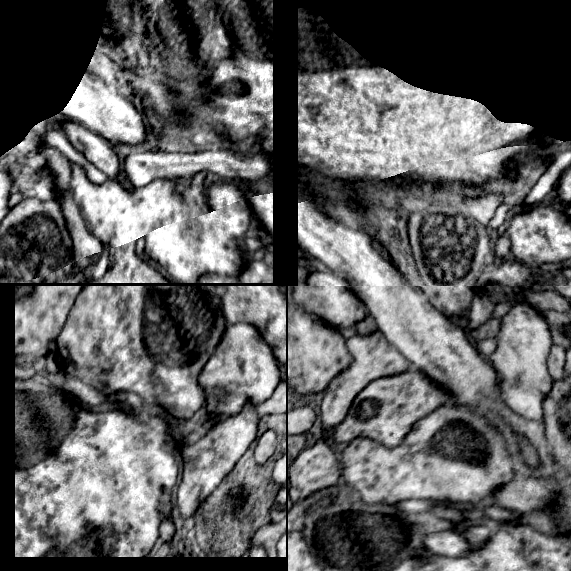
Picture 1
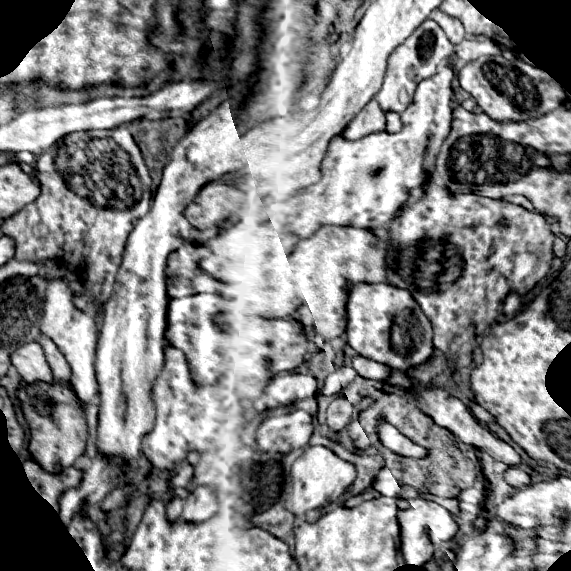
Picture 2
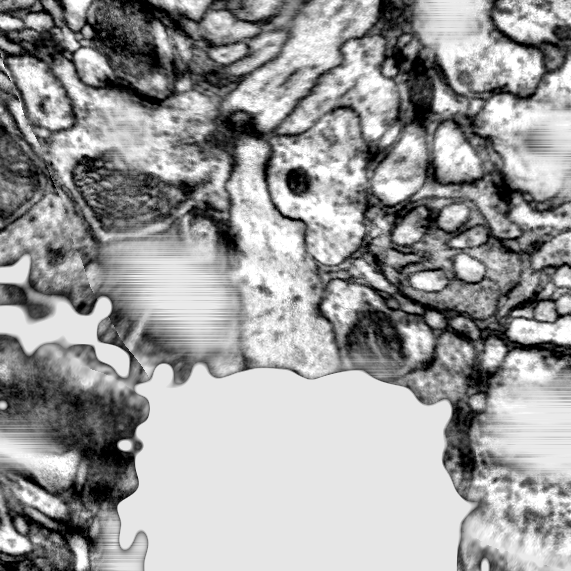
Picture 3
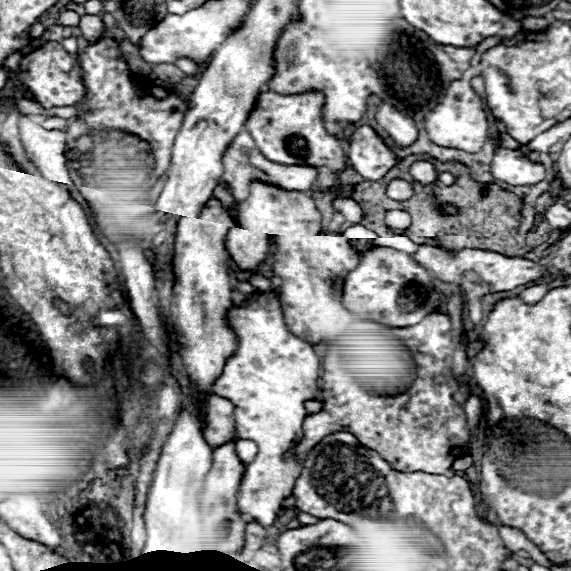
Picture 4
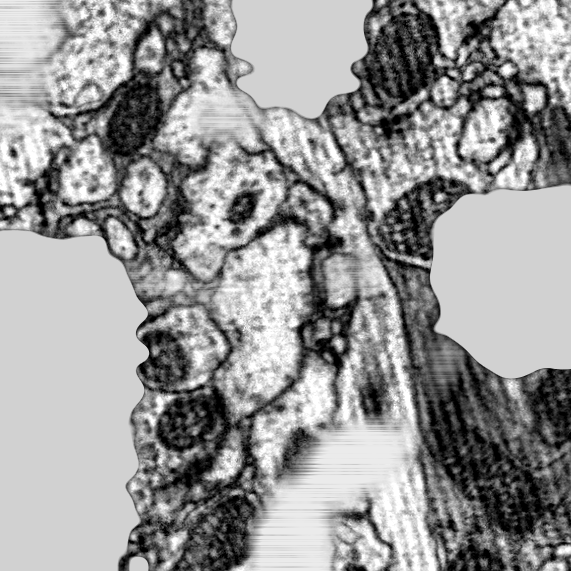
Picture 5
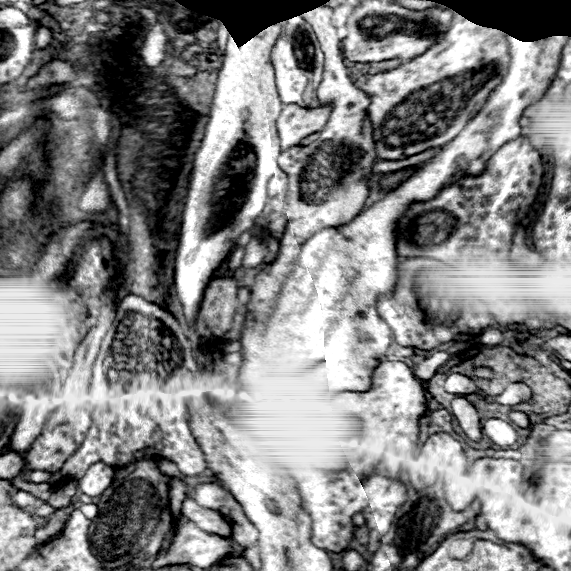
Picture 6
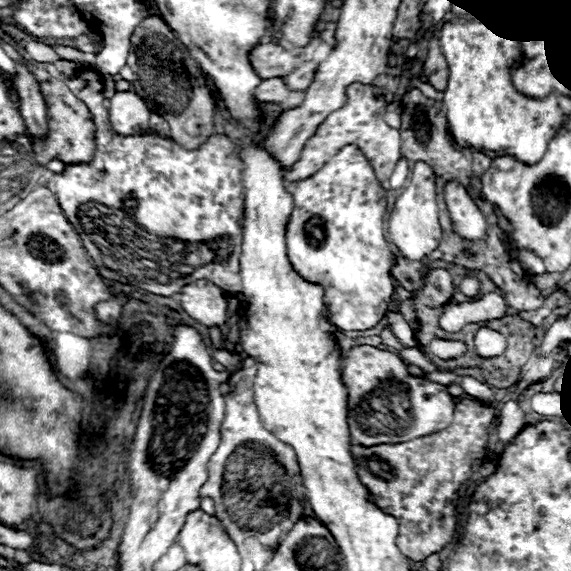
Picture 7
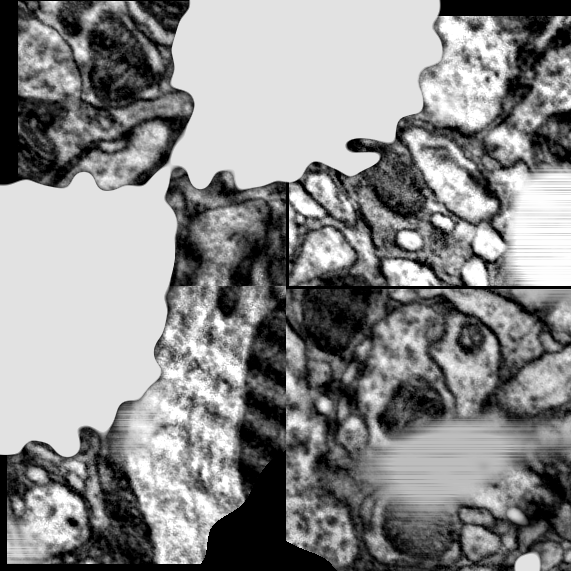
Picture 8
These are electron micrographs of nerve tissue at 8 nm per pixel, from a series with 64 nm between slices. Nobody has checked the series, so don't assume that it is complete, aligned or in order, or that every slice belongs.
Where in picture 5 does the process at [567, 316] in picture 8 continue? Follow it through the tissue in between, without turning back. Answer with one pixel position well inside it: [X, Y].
[339, 276]

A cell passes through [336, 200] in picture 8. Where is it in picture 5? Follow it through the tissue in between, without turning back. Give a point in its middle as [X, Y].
[27, 223]

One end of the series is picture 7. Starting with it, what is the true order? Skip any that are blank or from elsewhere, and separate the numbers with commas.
7, 3, 6, 5, 2, 4, 1, 8

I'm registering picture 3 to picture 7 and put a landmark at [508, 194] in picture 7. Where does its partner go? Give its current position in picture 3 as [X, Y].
[502, 130]

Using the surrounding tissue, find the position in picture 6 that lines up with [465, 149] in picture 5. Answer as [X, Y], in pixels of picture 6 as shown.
[88, 415]

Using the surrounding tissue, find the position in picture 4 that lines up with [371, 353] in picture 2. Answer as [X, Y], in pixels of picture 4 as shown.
[398, 258]

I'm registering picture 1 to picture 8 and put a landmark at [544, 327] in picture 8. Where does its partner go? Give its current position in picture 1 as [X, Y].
[356, 335]

